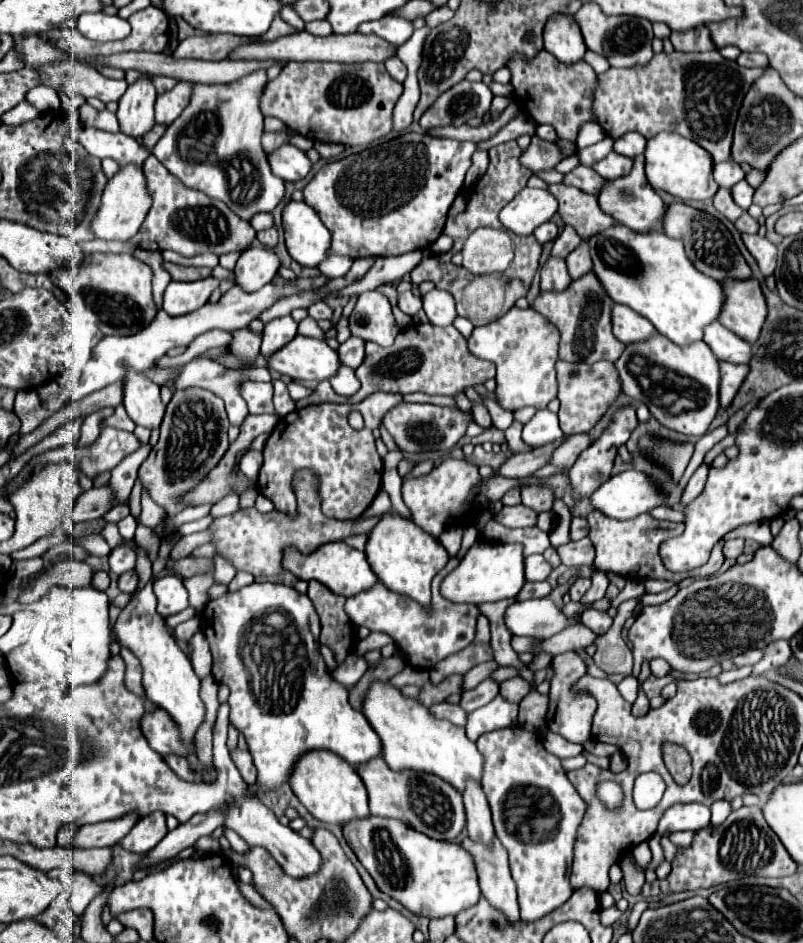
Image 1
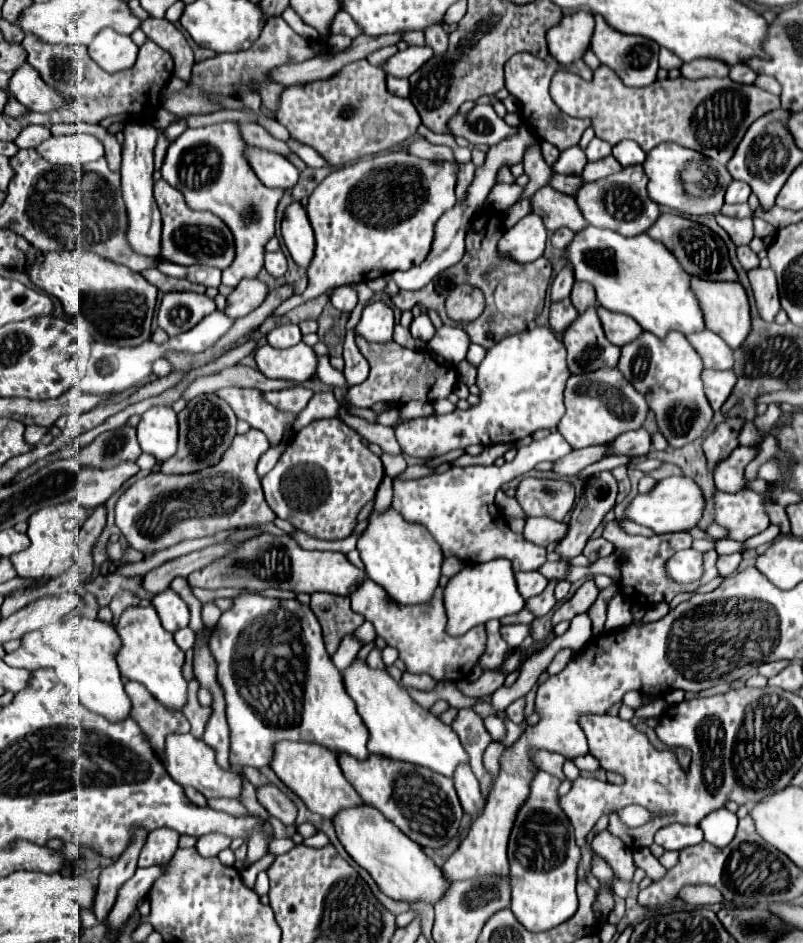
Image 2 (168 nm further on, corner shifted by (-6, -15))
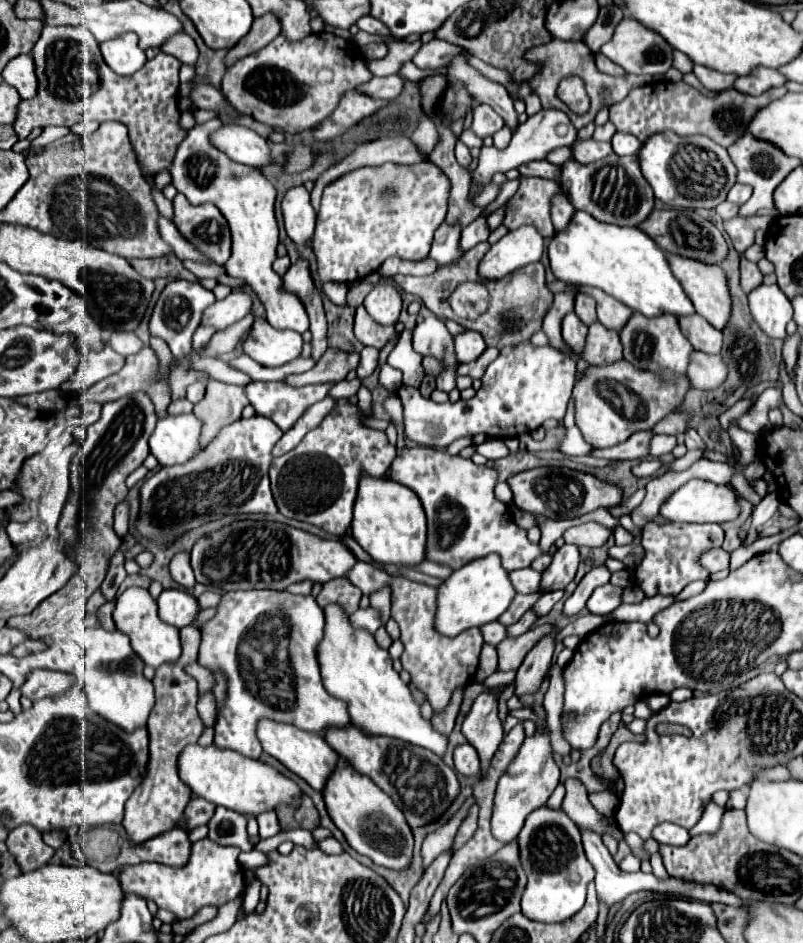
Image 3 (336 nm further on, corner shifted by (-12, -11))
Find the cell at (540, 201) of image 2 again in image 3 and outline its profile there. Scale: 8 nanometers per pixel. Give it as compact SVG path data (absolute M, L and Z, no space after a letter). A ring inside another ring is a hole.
M519 176L519 188L509 198L503 226L509 230L515 230L519 226L535 226L537 232L545 238L545 242L553 236L553 224L551 224L551 196L559 190L559 184L555 180L547 178L527 178Z

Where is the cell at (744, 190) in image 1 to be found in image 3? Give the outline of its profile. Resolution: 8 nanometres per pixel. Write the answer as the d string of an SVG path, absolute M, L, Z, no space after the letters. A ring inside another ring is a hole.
M721 202L721 204L715 208L715 212L717 212L723 220L731 220L731 218L737 216L739 206L737 206L737 204L731 204L731 202Z

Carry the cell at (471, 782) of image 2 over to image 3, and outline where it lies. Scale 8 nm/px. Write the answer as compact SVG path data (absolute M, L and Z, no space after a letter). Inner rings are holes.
M469 742L459 744L453 750L453 762L455 762L455 768L459 774L469 776L469 778L479 776L479 754Z

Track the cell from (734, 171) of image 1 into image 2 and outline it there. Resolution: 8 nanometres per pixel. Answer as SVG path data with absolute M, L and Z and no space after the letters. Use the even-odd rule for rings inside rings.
M733 180L733 182L729 184L729 188L727 188L725 202L727 202L727 204L747 202L749 194L751 194L751 188L749 188L749 184L745 184L745 182L739 182L739 180Z

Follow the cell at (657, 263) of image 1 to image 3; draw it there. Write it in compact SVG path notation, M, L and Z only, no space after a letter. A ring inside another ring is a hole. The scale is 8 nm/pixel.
M575 210L567 228L563 232L555 232L555 236L551 238L547 254L549 254L549 260L553 262L551 272L555 274L557 280L571 282L575 286L597 286L605 290L607 294L611 294L613 298L617 298L619 302L623 302L625 306L629 306L631 310L641 312L645 316L659 316L665 312L671 312L675 316L685 316L685 314L695 312L691 300L687 298L679 280L673 276L669 268L665 252L639 228L629 228L629 226L623 228L615 224L605 224L605 222L595 220L587 212Z

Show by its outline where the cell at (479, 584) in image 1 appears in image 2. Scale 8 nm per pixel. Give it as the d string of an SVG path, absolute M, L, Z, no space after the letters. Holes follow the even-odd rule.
M497 558L483 564L467 564L459 574L455 574L445 588L445 610L447 610L447 632L451 636L461 636L477 624L485 624L491 618L503 618L517 614L525 606L523 596L517 590L515 572L511 562Z

